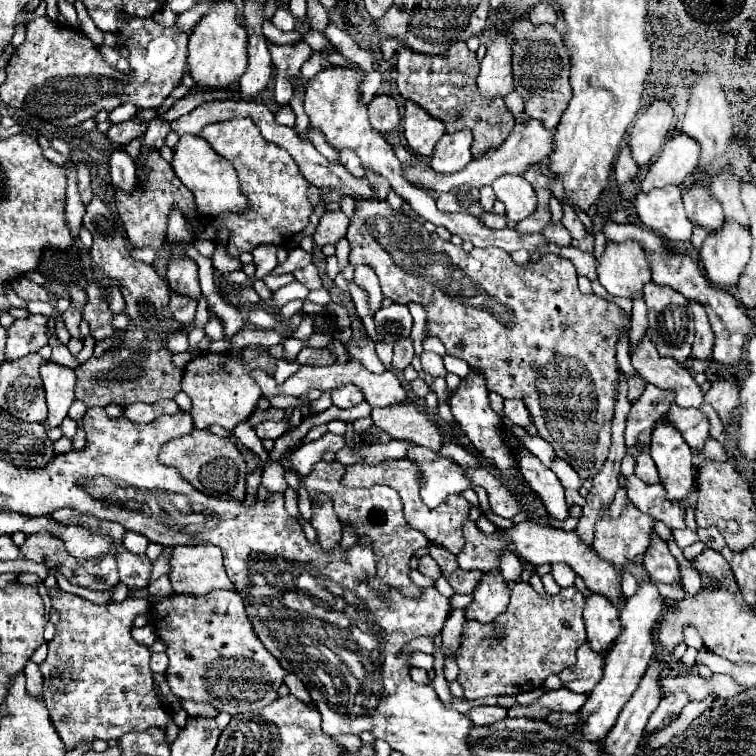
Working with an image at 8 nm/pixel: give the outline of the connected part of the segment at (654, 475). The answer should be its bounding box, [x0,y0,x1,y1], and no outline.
[634,454,660,484]

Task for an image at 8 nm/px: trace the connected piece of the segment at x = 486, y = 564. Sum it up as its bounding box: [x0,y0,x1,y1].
[458,518,514,572]

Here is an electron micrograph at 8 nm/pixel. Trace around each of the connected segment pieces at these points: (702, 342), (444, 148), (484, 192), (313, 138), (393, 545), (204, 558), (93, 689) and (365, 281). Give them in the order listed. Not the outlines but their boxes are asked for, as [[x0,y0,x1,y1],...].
[[690,302,714,362],[430,130,472,174],[480,186,496,212],[308,126,339,161],[304,462,428,596],[169,546,234,594],[40,588,172,750],[354,264,384,312]]

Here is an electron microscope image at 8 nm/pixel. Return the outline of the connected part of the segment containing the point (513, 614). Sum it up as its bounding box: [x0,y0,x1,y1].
[458,582,588,700]

